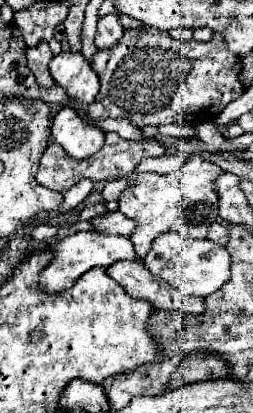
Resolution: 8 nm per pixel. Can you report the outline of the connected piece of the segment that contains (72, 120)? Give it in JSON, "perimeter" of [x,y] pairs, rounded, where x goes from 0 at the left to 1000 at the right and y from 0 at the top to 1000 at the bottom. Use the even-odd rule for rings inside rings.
{"perimeter":[[[253,257],[206,295],[206,334],[308,387],[356,383],[411,354],[411,320],[372,300],[316,291],[316,281]]]}

